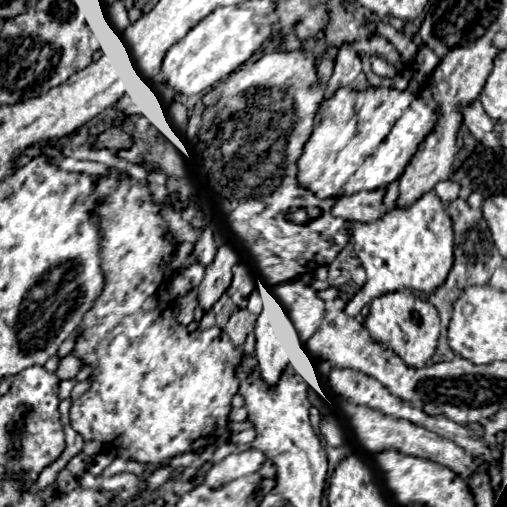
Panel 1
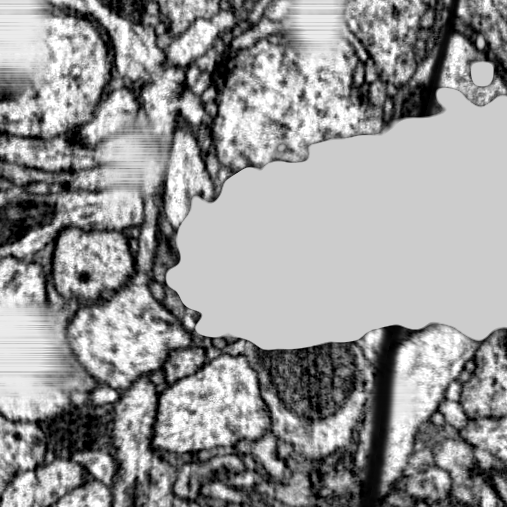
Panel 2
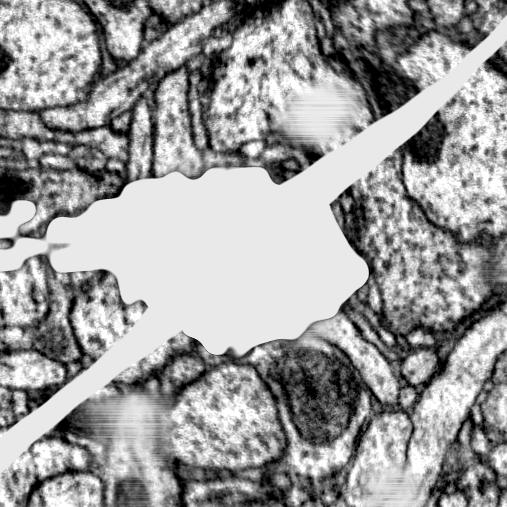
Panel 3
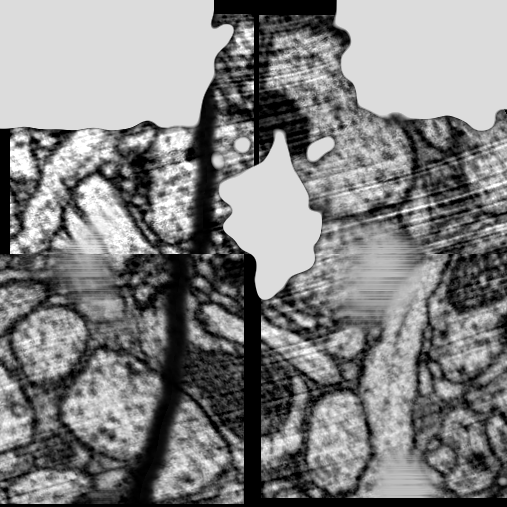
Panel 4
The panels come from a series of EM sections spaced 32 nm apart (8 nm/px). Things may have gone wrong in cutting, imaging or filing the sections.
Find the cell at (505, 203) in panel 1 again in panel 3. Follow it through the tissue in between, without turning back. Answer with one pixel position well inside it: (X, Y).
(26, 370)

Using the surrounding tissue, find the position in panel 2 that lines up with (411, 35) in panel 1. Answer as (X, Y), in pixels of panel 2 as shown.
(210, 502)

